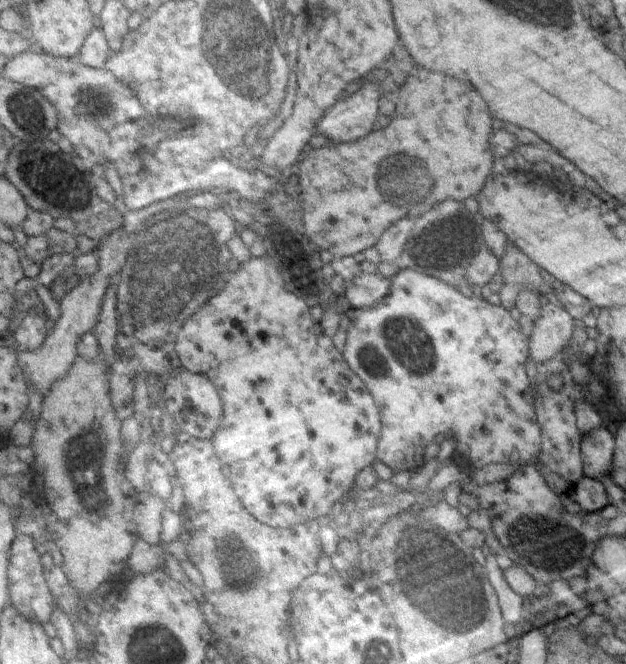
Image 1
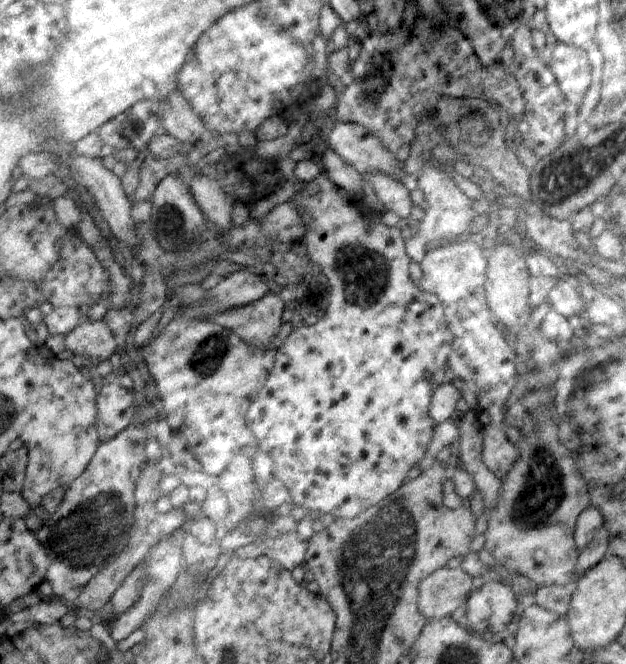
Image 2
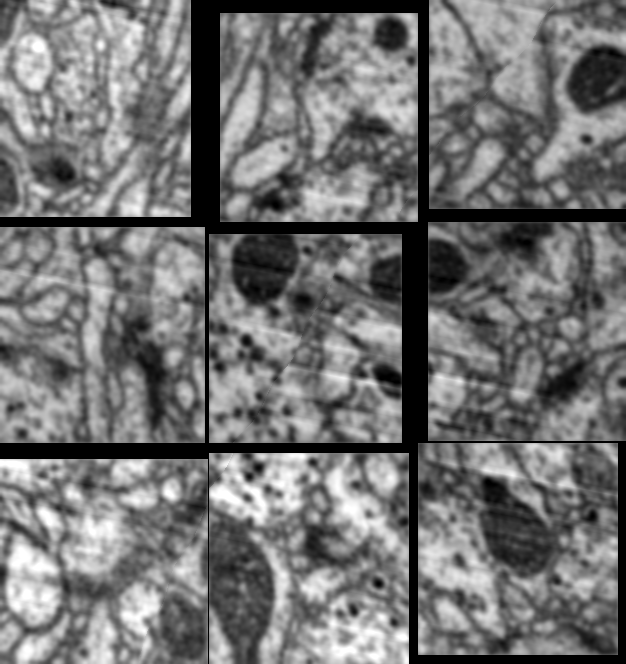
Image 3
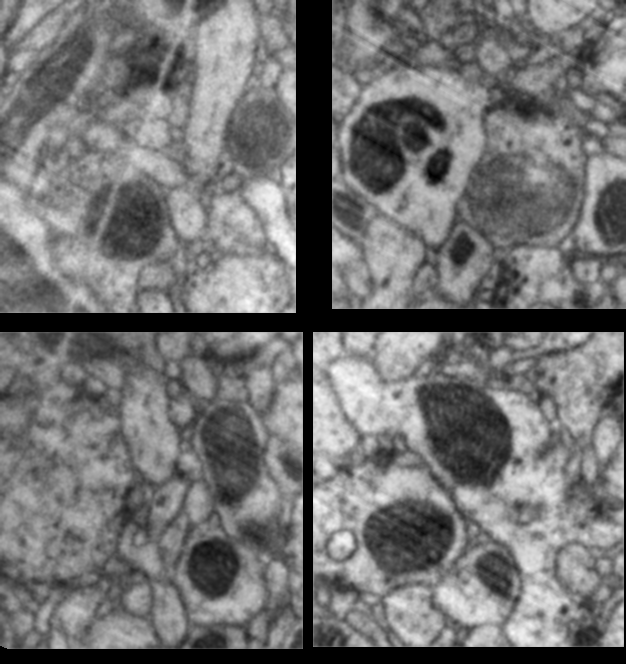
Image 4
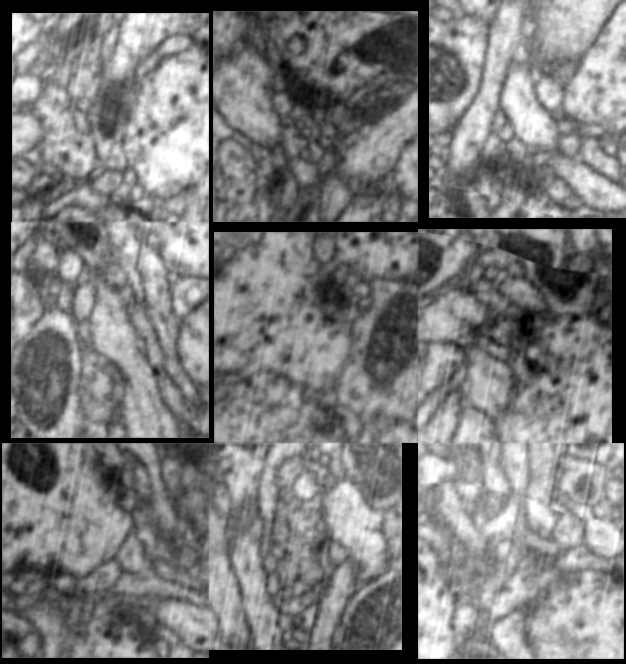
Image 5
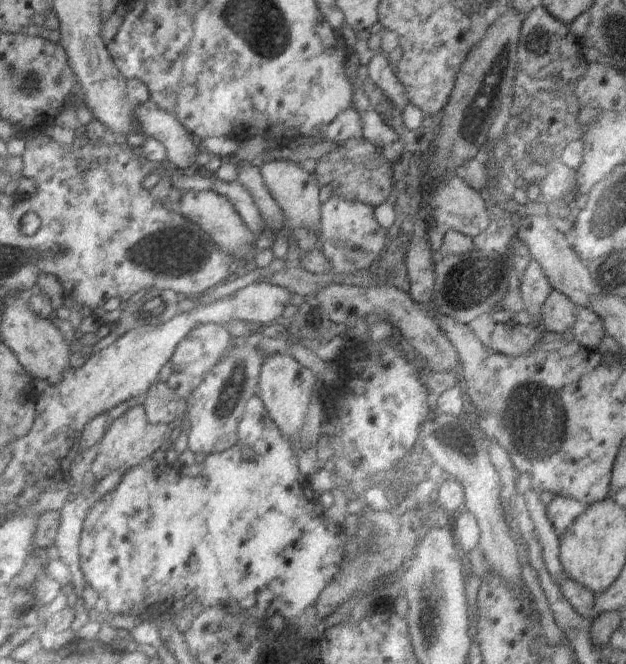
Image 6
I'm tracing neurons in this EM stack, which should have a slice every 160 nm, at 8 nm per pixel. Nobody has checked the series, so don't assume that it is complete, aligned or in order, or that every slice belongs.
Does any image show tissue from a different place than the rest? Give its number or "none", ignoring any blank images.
4

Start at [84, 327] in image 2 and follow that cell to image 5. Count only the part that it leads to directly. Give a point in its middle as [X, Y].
[336, 195]

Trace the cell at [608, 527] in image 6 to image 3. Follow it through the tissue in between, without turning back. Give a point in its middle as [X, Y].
[34, 591]

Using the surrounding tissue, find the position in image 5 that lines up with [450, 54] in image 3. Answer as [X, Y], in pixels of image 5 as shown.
[604, 74]

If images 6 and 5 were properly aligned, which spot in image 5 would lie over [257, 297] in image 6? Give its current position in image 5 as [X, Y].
[470, 307]

